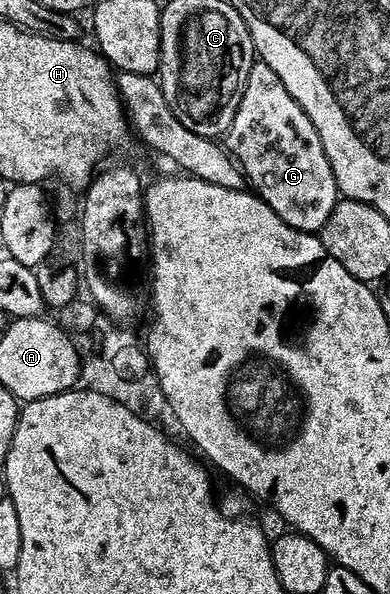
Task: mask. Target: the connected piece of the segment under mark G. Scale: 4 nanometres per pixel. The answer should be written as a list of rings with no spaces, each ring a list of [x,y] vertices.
[[[257,60],[247,76],[242,100],[223,145],[241,168],[252,193],[267,203],[291,228],[308,234],[319,232],[339,200],[335,176],[323,152],[315,124],[299,108],[295,96],[283,88],[272,68]]]

